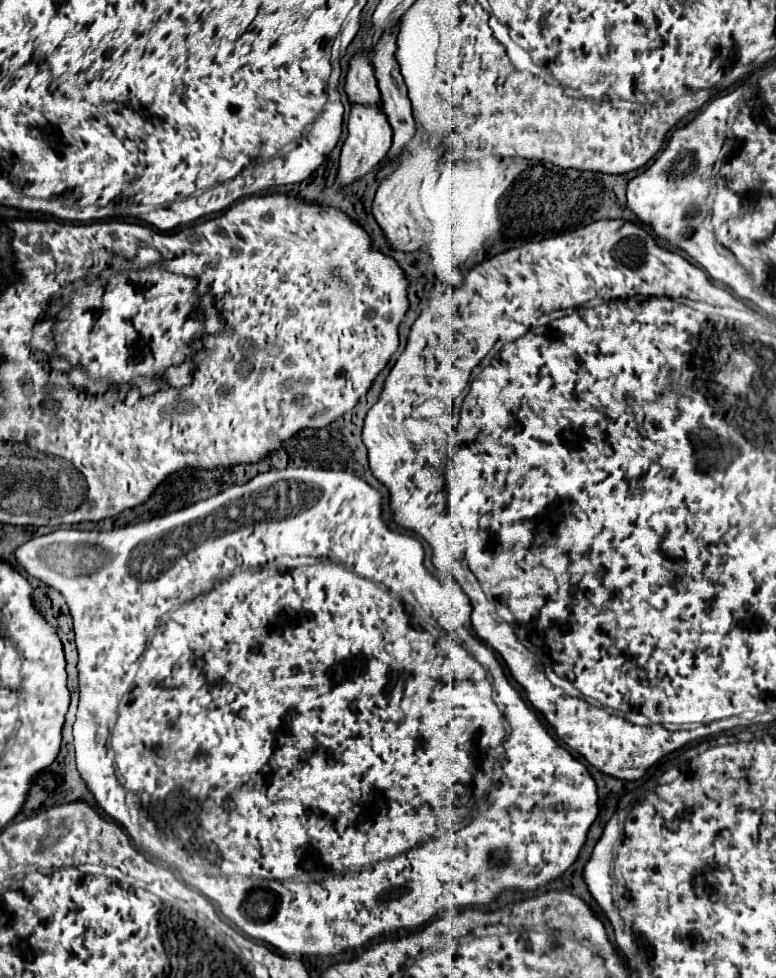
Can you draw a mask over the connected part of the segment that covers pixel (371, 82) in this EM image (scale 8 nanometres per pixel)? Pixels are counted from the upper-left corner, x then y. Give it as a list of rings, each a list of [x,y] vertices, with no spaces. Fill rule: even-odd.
[[[360,53],[350,61],[350,71],[346,77],[346,95],[354,105],[382,105],[374,69],[370,67],[366,53]]]

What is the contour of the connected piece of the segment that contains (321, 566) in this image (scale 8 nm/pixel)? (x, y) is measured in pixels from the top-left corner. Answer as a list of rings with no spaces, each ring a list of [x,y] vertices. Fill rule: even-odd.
[[[287,467],[282,471],[260,473],[254,479],[250,479],[248,483],[244,483],[244,485],[230,487],[230,489],[226,489],[226,491],[210,497],[210,499],[198,501],[198,503],[194,503],[194,505],[190,505],[190,507],[186,507],[182,511],[176,511],[176,513],[170,513],[170,515],[164,515],[164,517],[154,517],[154,519],[138,523],[138,525],[130,525],[130,527],[116,529],[116,531],[102,531],[102,533],[98,533],[98,531],[58,529],[58,531],[52,531],[48,535],[34,537],[34,539],[22,543],[14,551],[14,557],[16,557],[18,565],[22,565],[28,575],[32,575],[32,577],[36,577],[36,579],[40,579],[44,583],[50,583],[54,589],[62,591],[62,595],[66,597],[66,603],[70,607],[70,615],[74,619],[76,647],[78,647],[78,657],[80,657],[78,659],[80,703],[78,703],[78,713],[76,713],[76,723],[74,723],[76,767],[78,767],[82,779],[86,781],[88,789],[94,793],[94,799],[96,799],[98,807],[108,817],[112,817],[116,823],[124,825],[124,829],[128,831],[128,835],[132,837],[134,845],[140,851],[150,853],[152,857],[166,863],[168,867],[176,867],[176,871],[182,873],[184,881],[190,887],[198,889],[202,895],[216,901],[222,915],[226,919],[230,919],[232,923],[236,923],[246,935],[270,943],[272,947],[276,947],[278,951],[282,951],[286,955],[336,955],[336,953],[342,953],[342,951],[358,949],[358,947],[366,945],[370,939],[380,937],[380,935],[388,935],[388,933],[394,933],[394,931],[400,931],[400,929],[416,929],[416,927],[428,923],[430,919],[440,917],[446,909],[488,905],[504,889],[536,889],[536,887],[542,887],[548,881],[558,879],[574,863],[574,859],[578,857],[580,847],[586,841],[586,833],[588,833],[590,825],[594,823],[594,819],[598,815],[596,783],[594,783],[592,775],[588,773],[586,765],[576,761],[564,747],[560,747],[550,737],[550,733],[546,731],[542,721],[536,717],[536,713],[530,707],[526,707],[526,703],[524,705],[520,703],[522,695],[508,683],[498,659],[490,659],[490,663],[478,663],[468,655],[468,651],[460,643],[449,639],[444,628],[450,627],[447,624],[451,624],[451,622],[449,622],[449,618],[444,618],[444,601],[446,601],[444,596],[446,593],[448,595],[449,589],[452,589],[452,580],[456,581],[454,575],[436,569],[433,551],[433,575],[438,575],[434,576],[436,578],[434,579],[424,567],[424,549],[422,549],[420,541],[416,541],[410,535],[390,531],[386,527],[386,523],[382,521],[382,507],[380,505],[382,505],[380,493],[374,487],[370,487],[368,483],[364,483],[362,479],[354,477],[352,473],[324,471],[324,469],[312,469],[312,467]],[[194,565],[208,567],[201,568],[194,567]],[[194,572],[207,572],[207,590],[205,587],[194,587],[193,589],[192,585],[190,585],[194,581]],[[190,631],[196,631],[196,637],[190,639]]]

